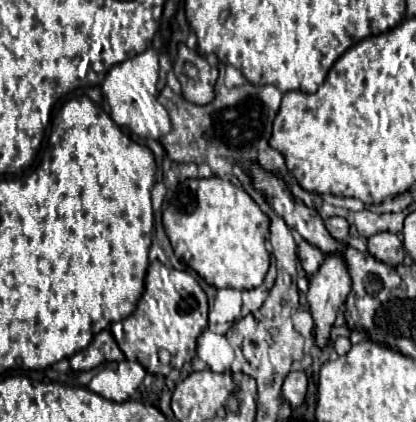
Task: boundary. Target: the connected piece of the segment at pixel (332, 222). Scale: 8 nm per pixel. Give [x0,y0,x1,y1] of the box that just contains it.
[325,216,349,242]

